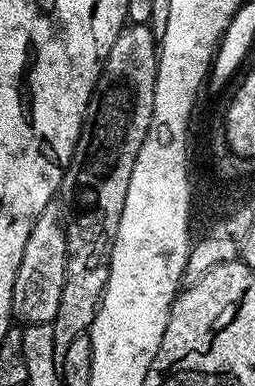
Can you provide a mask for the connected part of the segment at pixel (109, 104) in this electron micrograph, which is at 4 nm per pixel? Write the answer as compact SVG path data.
M125 24L118 39L114 39L114 47L110 47L110 55L106 55L104 70L84 112L72 162L64 170L58 201L62 206L68 258L62 299L58 299L56 318L50 323L54 331L56 365L62 363L70 342L91 330L104 297L114 239L126 203L126 187L130 187L130 171L134 171L134 159L138 159L138 151L142 151L154 115L157 64L158 37L151 24Z

